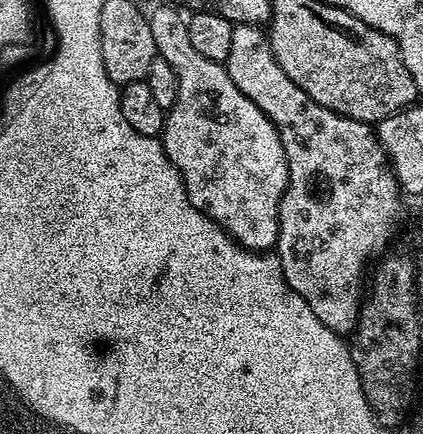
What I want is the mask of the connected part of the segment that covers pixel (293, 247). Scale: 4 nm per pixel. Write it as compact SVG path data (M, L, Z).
M254 24L235 25L226 67L234 86L238 86L238 90L242 90L242 94L246 94L246 98L250 98L250 102L254 102L254 106L258 106L258 110L262 110L262 114L266 114L266 118L270 118L270 122L276 127L282 138L282 146L288 163L288 185L284 191L284 196L280 199L280 221L278 222L278 234L276 235L274 249L275 255L280 258L282 274L288 285L303 298L306 306L310 306L310 310L314 310L316 323L321 324L325 330L333 334L340 334L339 332L351 333L355 329L356 321L360 318L362 301L366 295L366 273L373 263L372 256L377 255L376 257L379 257L385 251L383 248L391 242L392 235L395 234L396 227L400 224L399 198L401 199L402 193L400 185L396 182L396 176L392 173L392 166L388 163L388 155L382 150L380 139L376 136L373 125L363 124L360 120L351 120L345 116L340 116L334 110L314 102L314 98L310 98L310 94L306 94L306 90L294 86L294 82L290 82L286 70L282 70L282 66L278 66L278 62L274 58L272 47L263 27Z

